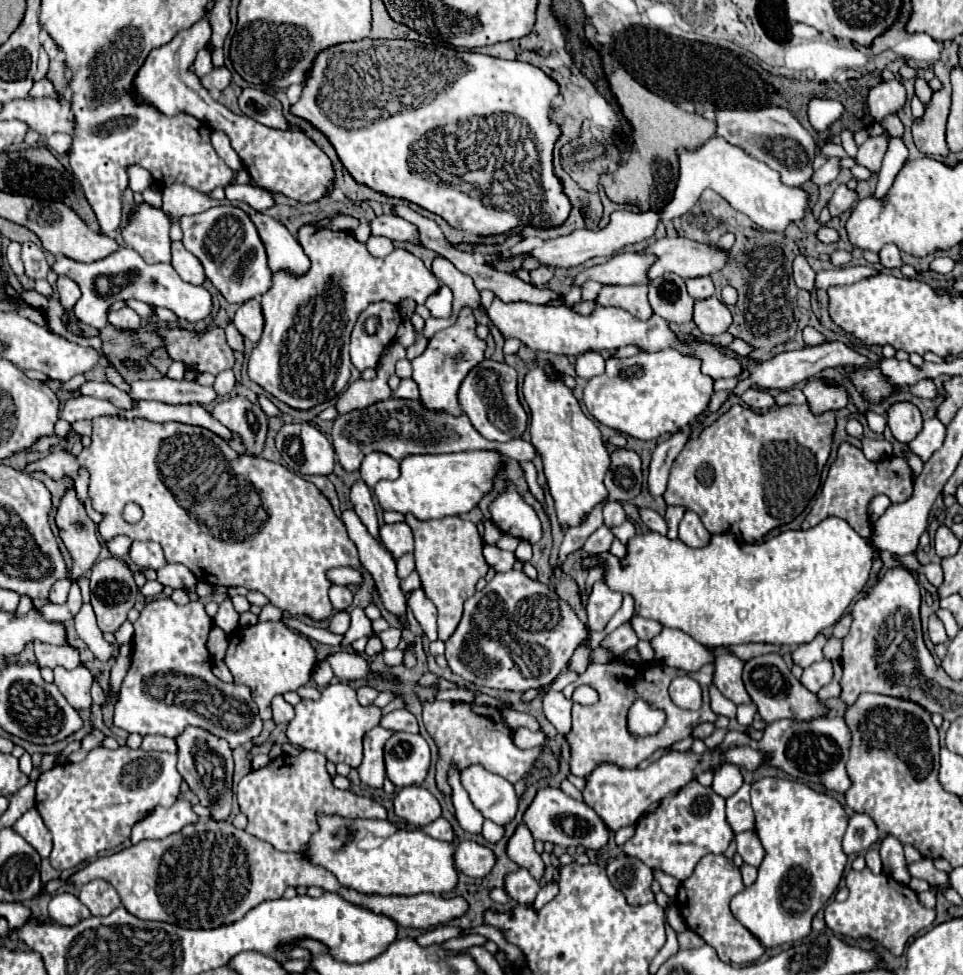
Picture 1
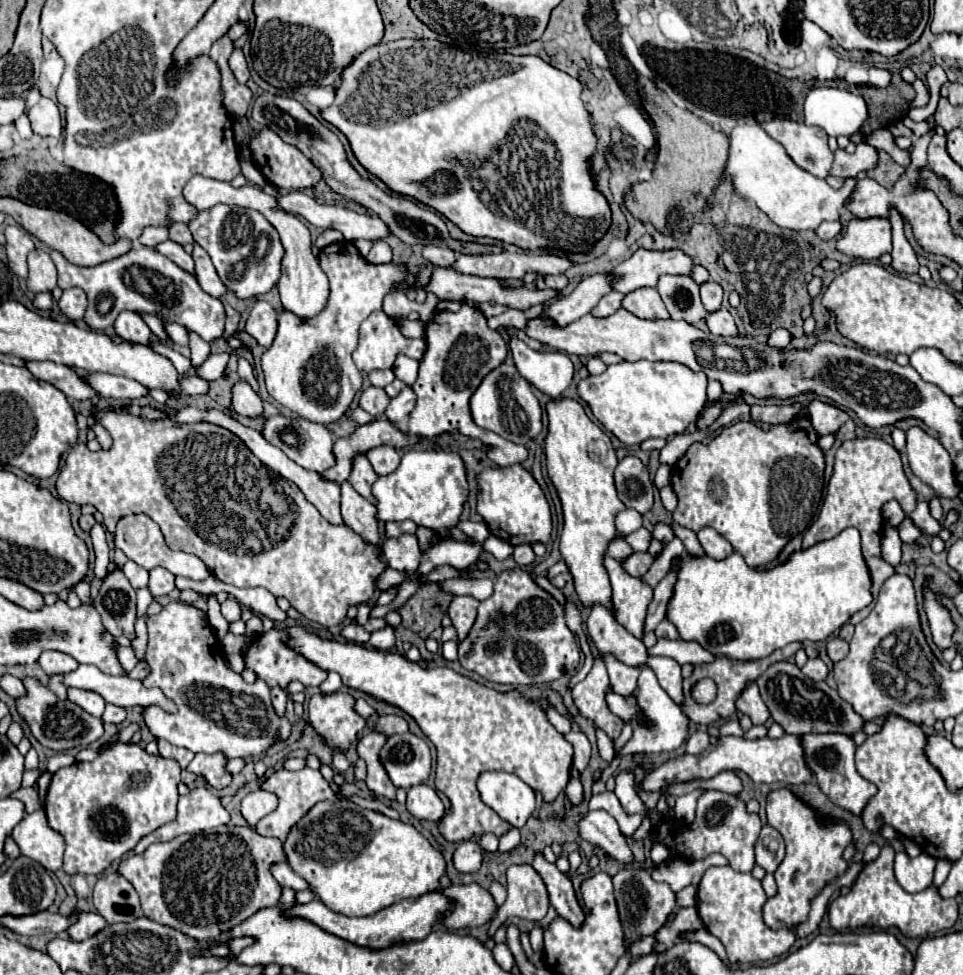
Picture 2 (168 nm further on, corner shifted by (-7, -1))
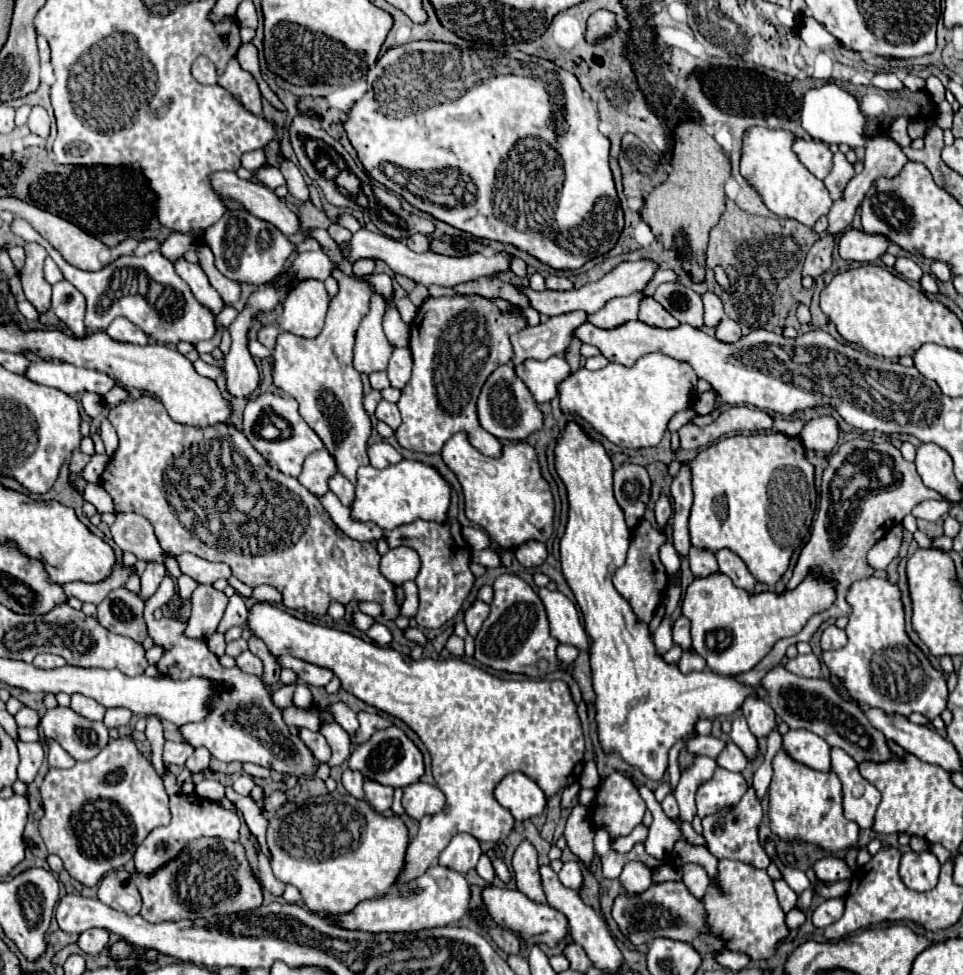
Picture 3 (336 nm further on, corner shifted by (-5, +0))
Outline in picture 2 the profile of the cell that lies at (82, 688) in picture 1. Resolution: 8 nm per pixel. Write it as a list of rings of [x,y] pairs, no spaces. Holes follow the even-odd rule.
[[[69,689],[69,701],[79,705],[83,711],[87,711],[93,717],[101,717],[105,709],[105,701],[101,695],[93,691],[83,691],[83,689]]]

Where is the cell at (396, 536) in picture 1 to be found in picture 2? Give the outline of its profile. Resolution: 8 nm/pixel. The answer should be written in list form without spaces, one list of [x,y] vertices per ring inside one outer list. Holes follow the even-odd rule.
[[[401,535],[383,541],[383,557],[387,565],[401,573],[415,573],[421,559],[421,549],[415,535]]]

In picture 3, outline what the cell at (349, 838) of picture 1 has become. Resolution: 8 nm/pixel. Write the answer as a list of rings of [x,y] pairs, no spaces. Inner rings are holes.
[[[331,792],[317,798],[307,798],[301,804],[291,802],[269,816],[267,844],[273,854],[271,868],[275,876],[299,888],[303,902],[313,912],[341,914],[355,908],[363,900],[373,900],[397,890],[397,880],[405,868],[409,846],[409,828],[399,816],[383,816],[351,794]]]

